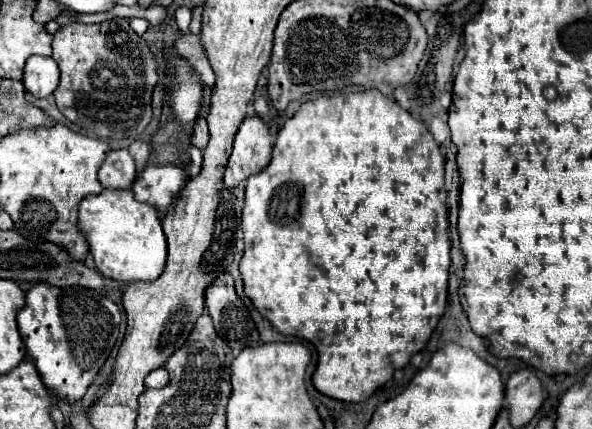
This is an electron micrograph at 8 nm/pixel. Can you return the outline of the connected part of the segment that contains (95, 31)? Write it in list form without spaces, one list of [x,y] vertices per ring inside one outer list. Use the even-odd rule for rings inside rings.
[[[113,18],[101,24],[71,22],[53,34],[53,60],[61,70],[61,80],[53,92],[65,118],[97,138],[137,138],[151,122],[151,92],[157,82],[157,66],[145,40],[129,28],[129,18]]]

